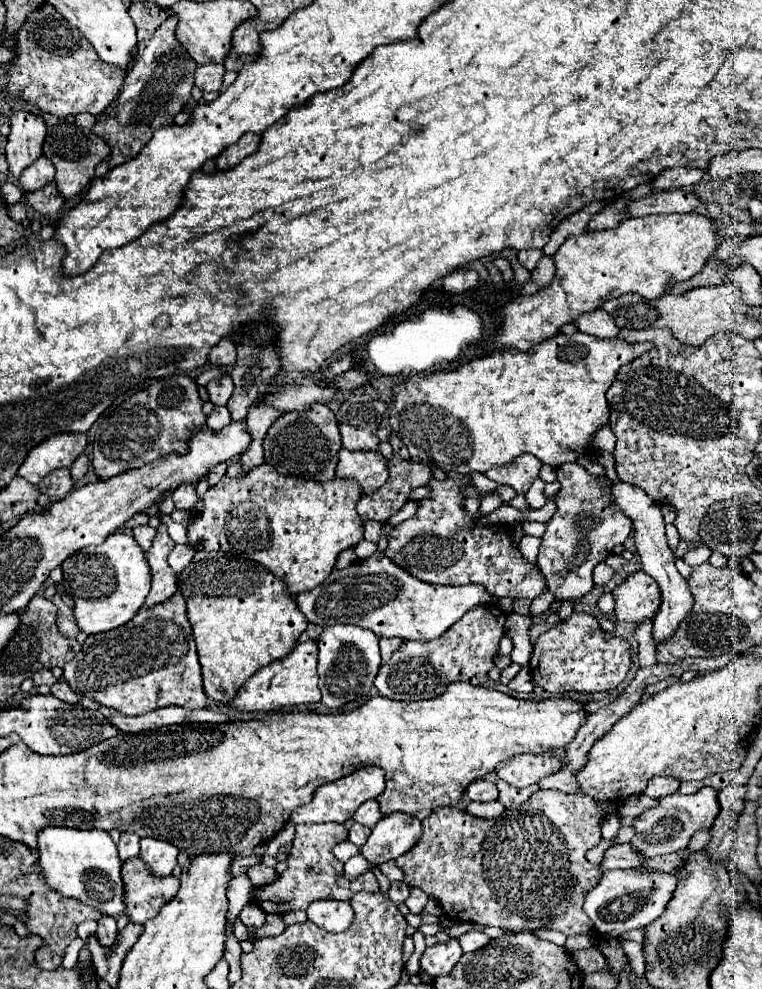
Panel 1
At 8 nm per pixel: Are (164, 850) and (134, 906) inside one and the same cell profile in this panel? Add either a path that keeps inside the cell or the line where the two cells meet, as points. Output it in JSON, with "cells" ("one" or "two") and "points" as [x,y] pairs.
{"cells":"two","points":[[139,858],[141,858],[142,864],[146,865],[146,868],[153,877],[163,879],[163,877],[172,875]]}

